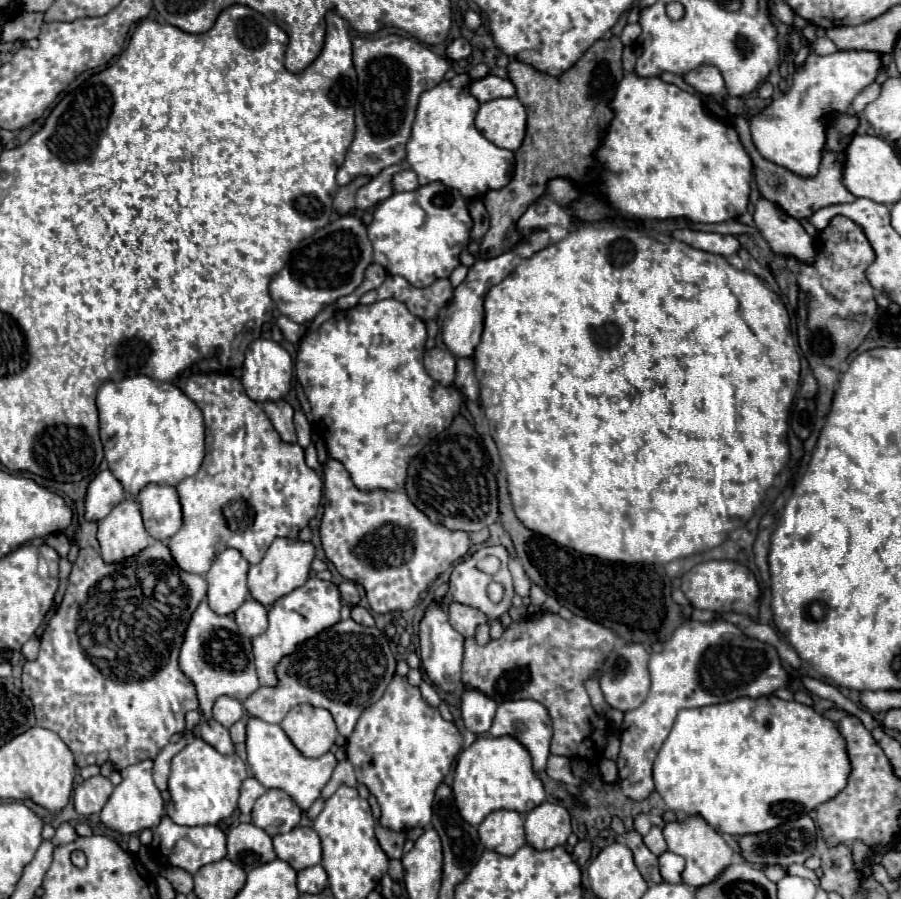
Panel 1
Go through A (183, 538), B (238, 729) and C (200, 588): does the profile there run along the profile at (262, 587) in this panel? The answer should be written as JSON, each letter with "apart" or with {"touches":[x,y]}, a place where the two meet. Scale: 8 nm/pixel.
{"A":{"touches":[270,545]},"B":"apart","C":"apart"}

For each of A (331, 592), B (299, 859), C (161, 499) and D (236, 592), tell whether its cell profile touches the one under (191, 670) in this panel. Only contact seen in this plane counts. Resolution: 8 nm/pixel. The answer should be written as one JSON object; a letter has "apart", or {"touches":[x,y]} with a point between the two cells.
{"A":{"touches":[254,663]},"B":"apart","C":"apart","D":{"touches":[214,611]}}

